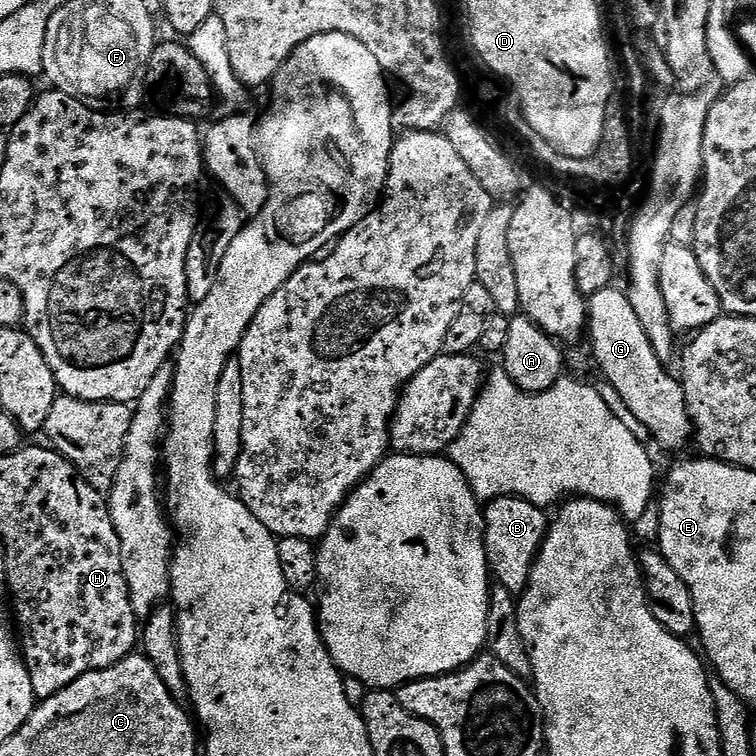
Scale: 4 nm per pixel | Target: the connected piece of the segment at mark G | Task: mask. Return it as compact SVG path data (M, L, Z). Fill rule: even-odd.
M616 286L598 290L587 301L588 326L587 343L592 343L592 356L598 367L604 371L603 379L630 406L630 411L646 430L650 430L652 440L660 443L668 452L680 452L694 436L692 419L686 406L684 385L668 373L669 369L660 363L642 322L634 315L634 306L630 306L627 291L619 292Z

